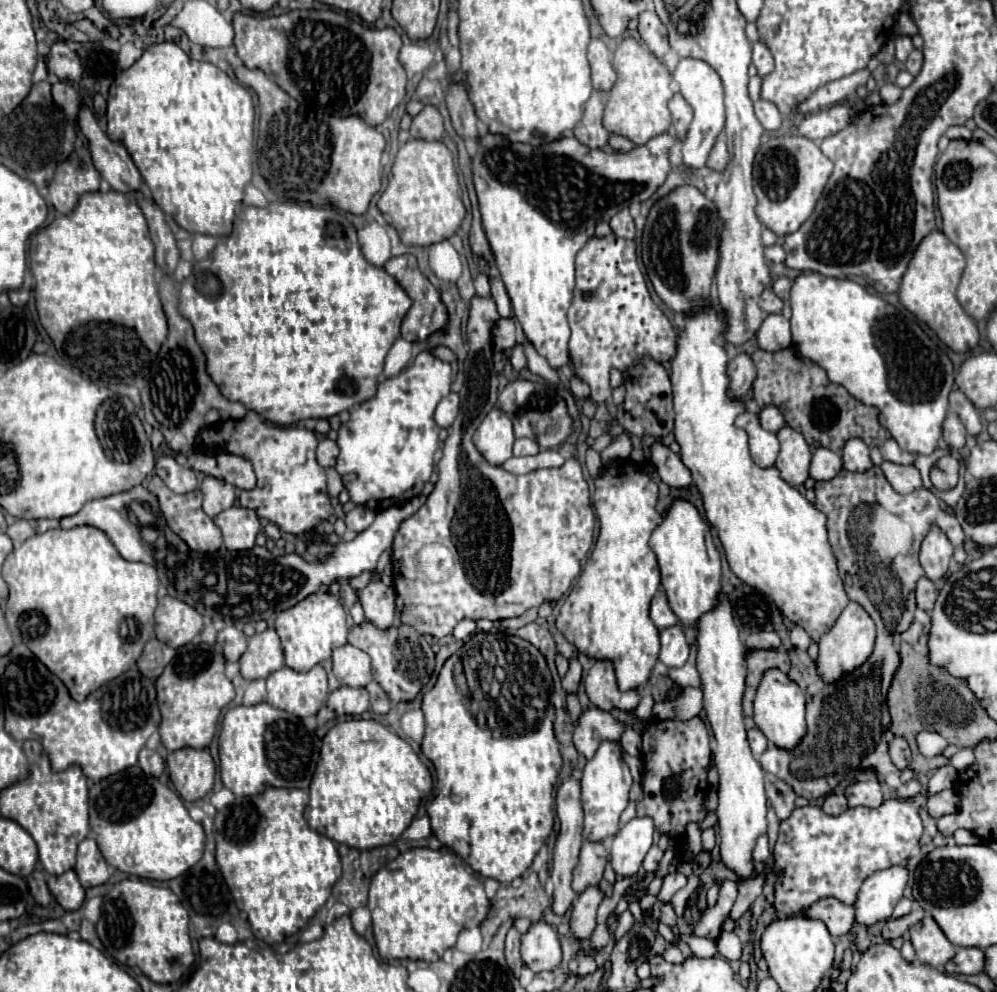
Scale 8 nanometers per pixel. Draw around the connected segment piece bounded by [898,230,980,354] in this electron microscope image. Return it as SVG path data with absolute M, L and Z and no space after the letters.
M934 230L916 248L898 292L902 306L908 308L918 320L928 324L938 334L938 338L958 354L972 350L980 340L976 322L962 310L956 300L956 286L964 264L966 262L960 248L954 246L942 232Z

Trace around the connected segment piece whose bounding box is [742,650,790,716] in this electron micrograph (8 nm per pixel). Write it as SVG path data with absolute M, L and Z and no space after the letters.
M752 650L748 654L748 676L746 676L746 692L744 692L744 716L752 716L752 700L756 694L756 688L760 684L760 678L764 670L768 668L778 668L782 672L788 672L790 660L786 652L776 652L776 650Z

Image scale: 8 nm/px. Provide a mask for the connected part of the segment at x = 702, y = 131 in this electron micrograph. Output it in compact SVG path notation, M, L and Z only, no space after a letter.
M682 58L676 66L676 70L672 72L674 80L678 82L678 90L684 96L684 100L694 108L694 120L690 124L690 130L686 134L684 140L684 164L690 168L704 168L708 154L714 146L714 142L718 140L718 134L724 130L724 90L722 90L722 80L718 76L718 72L708 66L702 60L696 58Z

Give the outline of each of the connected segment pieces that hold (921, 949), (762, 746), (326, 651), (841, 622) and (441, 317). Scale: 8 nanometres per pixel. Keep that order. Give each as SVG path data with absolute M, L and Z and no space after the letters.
M926 914L924 920L910 928L910 940L922 964L942 968L956 954L954 944L946 938L936 920Z
M758 728L748 730L748 742L750 742L750 750L752 750L752 754L756 758L768 748L768 740L766 740L766 736Z
M314 592L300 604L280 612L280 616L276 618L276 632L284 646L286 666L290 666L296 672L308 672L312 666L328 660L334 648L346 644L348 636L346 612L342 608L342 602L330 592Z
M850 602L842 610L834 628L830 632L826 632L818 644L818 648L820 648L818 672L824 676L826 682L838 680L844 672L850 672L868 660L868 656L872 654L872 648L874 648L874 640L876 640L874 620L868 616L868 612L864 612L864 608L860 608L860 604Z
M404 254L404 256L394 256L388 260L388 264L384 264L384 270L394 276L400 286L406 290L406 294L412 298L412 306L408 310L408 314L404 316L402 320L402 338L404 340L410 340L410 342L420 342L420 340L426 340L432 332L436 330L442 330L448 322L448 312L446 312L446 306L442 304L440 300L440 294L438 290L428 282L428 278L418 270L418 264L416 264L416 258L412 254Z

